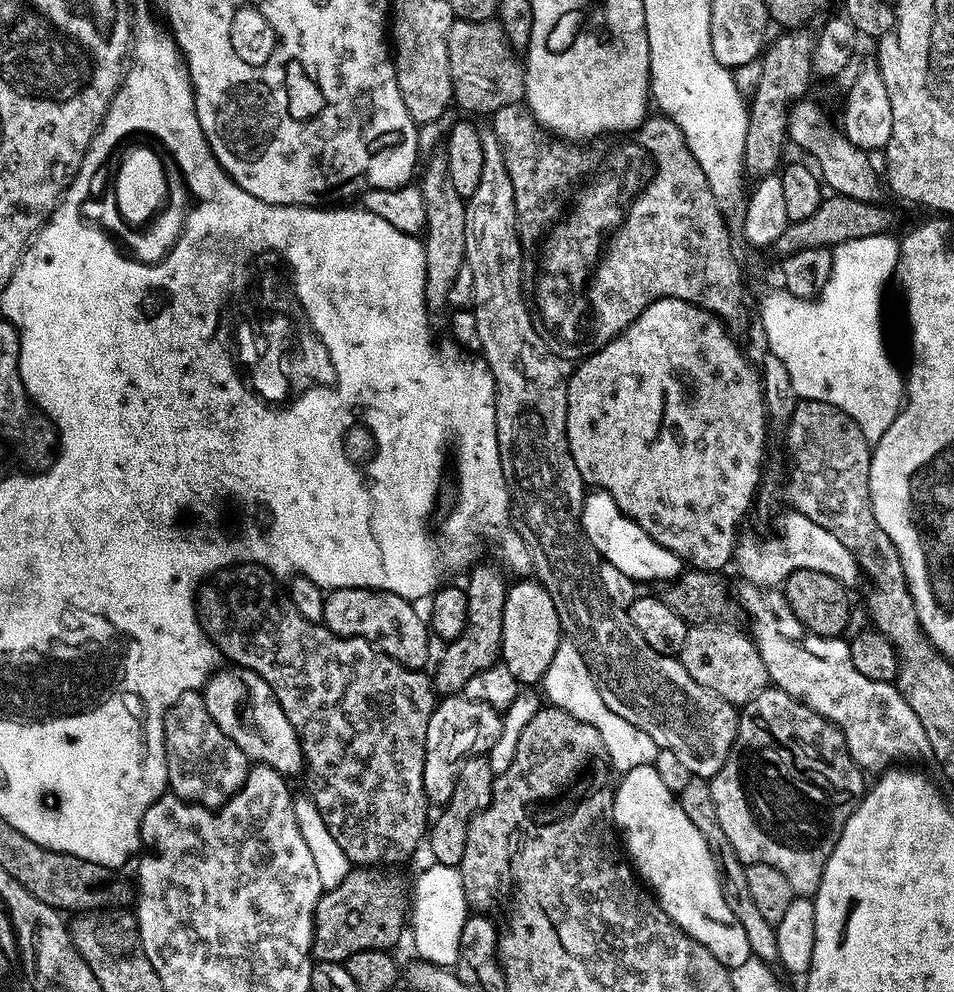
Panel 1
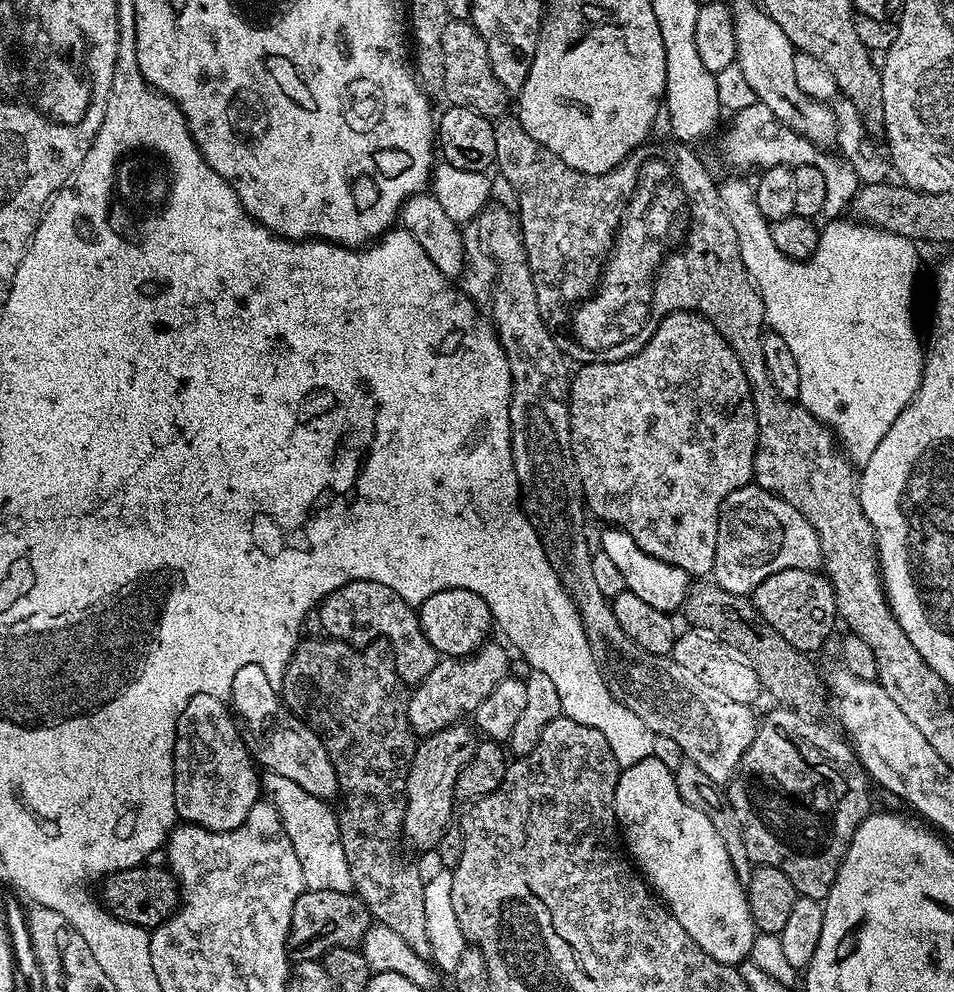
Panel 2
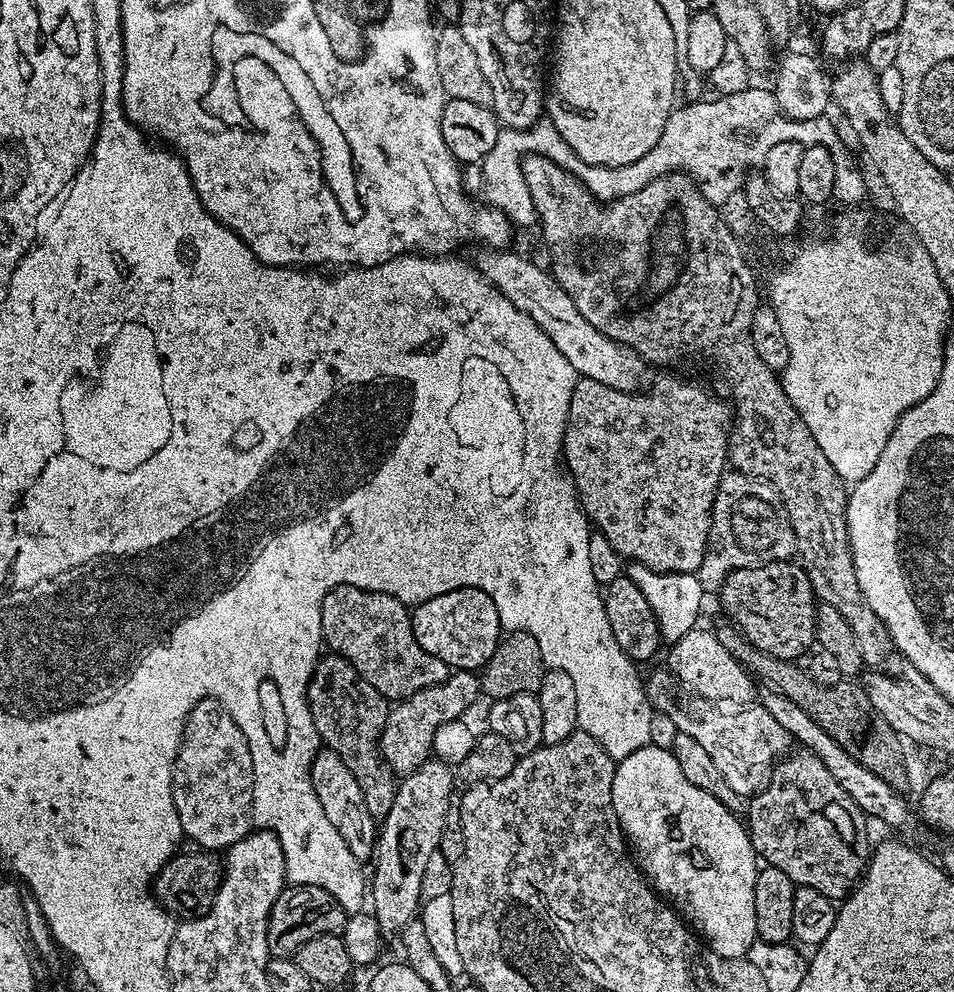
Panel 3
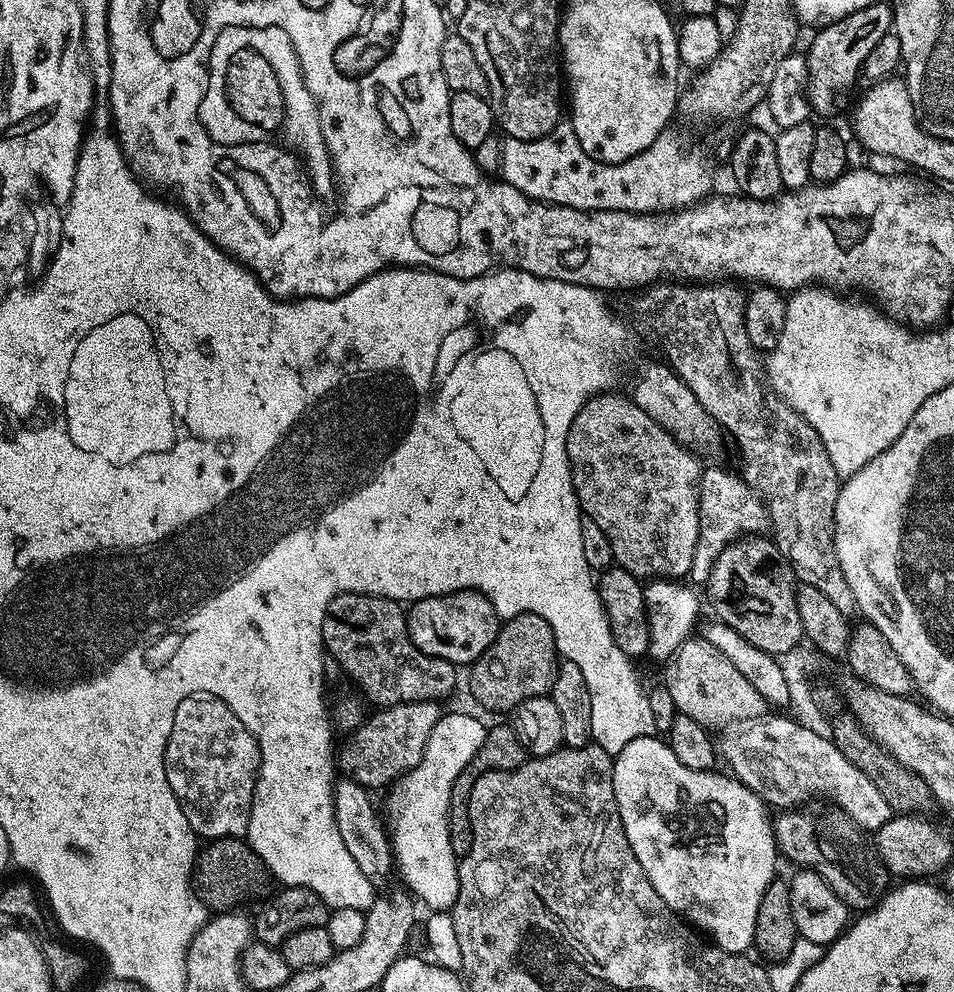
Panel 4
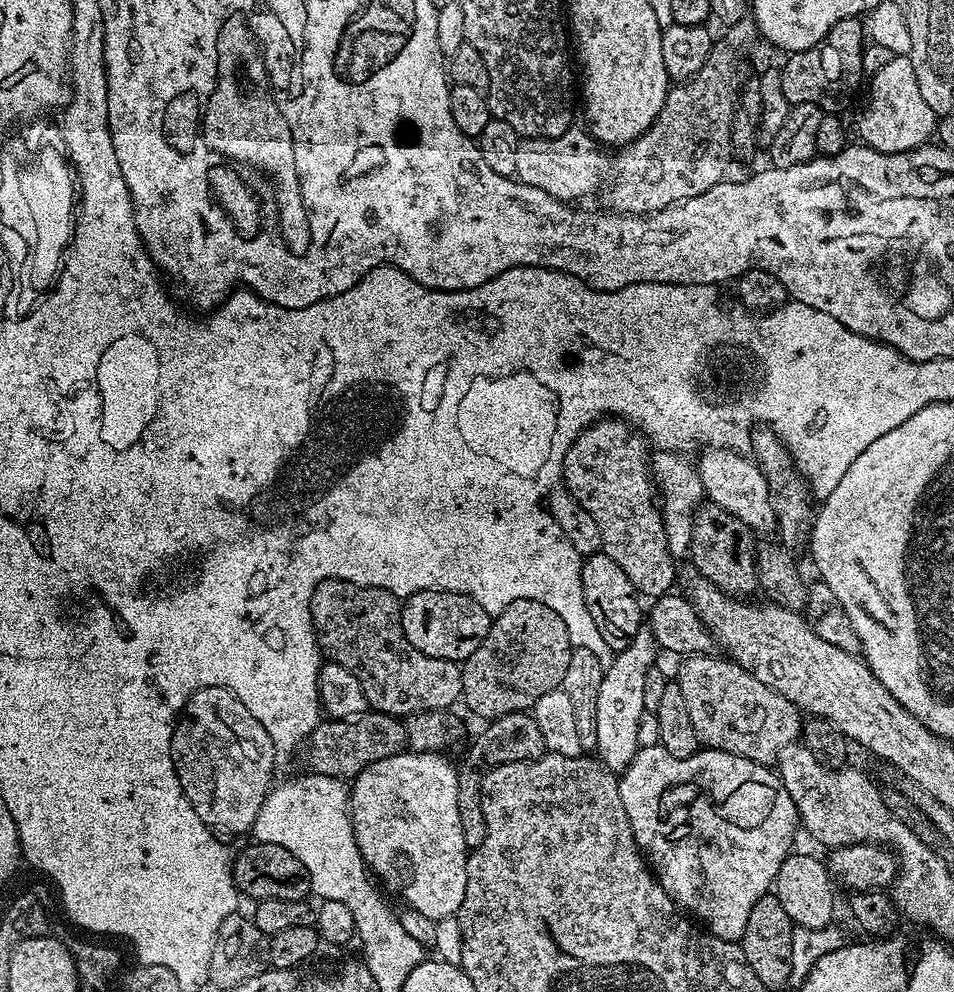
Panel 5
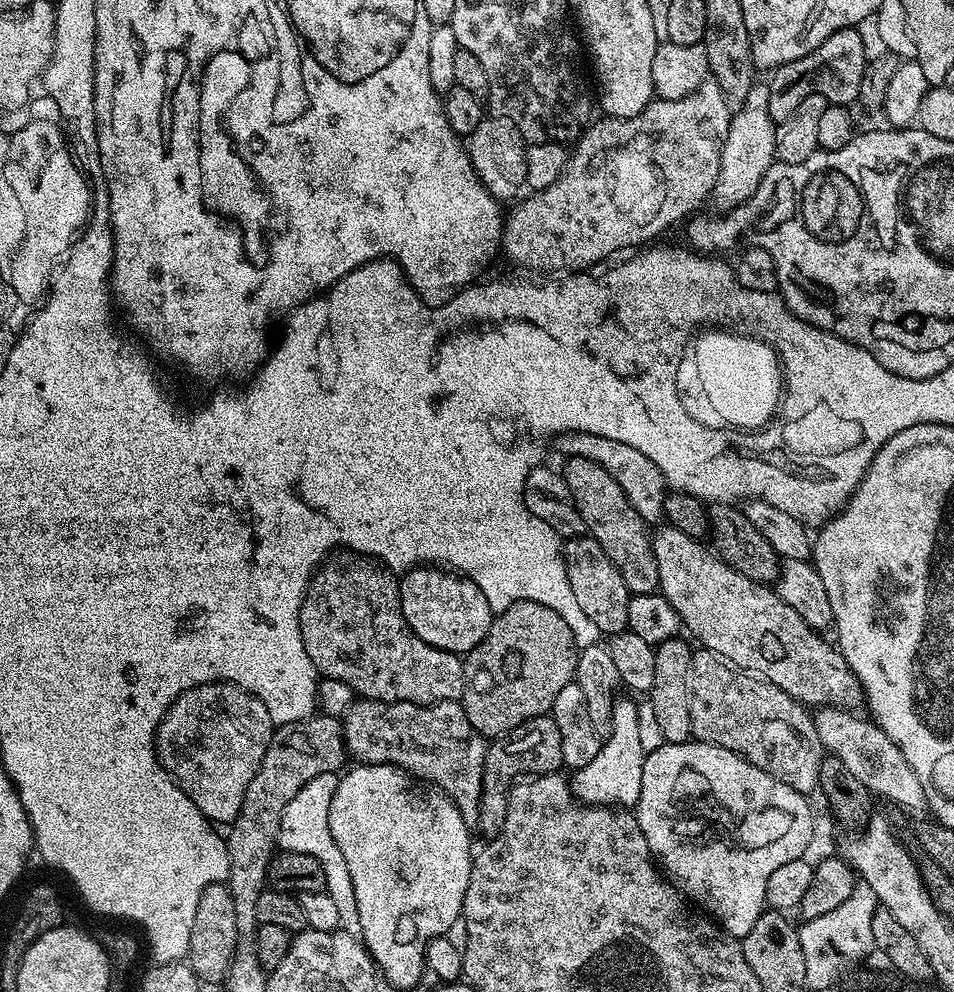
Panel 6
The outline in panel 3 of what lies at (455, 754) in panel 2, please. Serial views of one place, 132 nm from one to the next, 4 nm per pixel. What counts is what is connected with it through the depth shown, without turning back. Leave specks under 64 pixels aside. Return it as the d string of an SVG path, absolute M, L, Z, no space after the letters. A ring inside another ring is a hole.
M430 758L422 766L418 766L418 770L414 770L408 776L403 777L399 781L398 787L396 789L396 795L392 797L390 803L387 805L388 813L385 814L384 820L382 816L382 823L378 828L378 839L376 842L376 851L374 853L374 865L376 864L376 873L371 873L370 876L370 904L373 904L376 909L374 909L374 915L378 927L380 928L381 933L388 934L399 934L403 928L407 926L411 920L417 919L418 913L422 907L422 895L420 896L420 891L424 888L424 871L428 868L428 859L433 855L437 855L438 849L440 847L441 840L444 839L446 835L446 827L444 828L444 823L448 820L448 807L453 807L454 796L452 800L452 784L454 785L454 772L451 767L445 761L439 758Z

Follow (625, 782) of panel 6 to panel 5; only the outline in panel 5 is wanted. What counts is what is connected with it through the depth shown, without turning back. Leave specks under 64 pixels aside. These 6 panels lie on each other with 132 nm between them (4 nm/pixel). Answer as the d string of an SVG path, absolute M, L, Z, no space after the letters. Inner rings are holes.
M641 626L638 634L626 646L626 650L615 653L605 667L602 686L598 686L596 703L596 746L595 755L604 765L617 774L624 773L636 757L642 745L638 740L639 722L643 718L646 674L657 667L658 645L648 626Z

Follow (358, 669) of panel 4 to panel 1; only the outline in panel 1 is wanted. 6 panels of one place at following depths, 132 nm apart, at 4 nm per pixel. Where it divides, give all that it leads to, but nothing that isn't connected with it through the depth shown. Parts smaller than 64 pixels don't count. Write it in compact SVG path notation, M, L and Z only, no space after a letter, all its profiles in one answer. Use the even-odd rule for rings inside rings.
M334 588L327 593L324 600L324 617L322 623L336 636L357 636L369 640L381 652L386 653L391 660L396 660L404 668L424 670L428 664L428 640L430 628L422 617L416 613L417 605L411 600L404 600L398 594L379 592L373 588Z

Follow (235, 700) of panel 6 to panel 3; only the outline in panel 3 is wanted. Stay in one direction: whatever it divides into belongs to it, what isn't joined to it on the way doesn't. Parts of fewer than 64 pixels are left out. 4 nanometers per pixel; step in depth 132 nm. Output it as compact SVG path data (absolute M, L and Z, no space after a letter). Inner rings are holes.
M211 698L207 700L199 700L193 704L191 710L188 711L188 719L184 721L184 734L180 737L180 749L176 751L176 762L172 773L172 797L174 798L174 806L178 810L178 818L182 822L182 830L185 837L190 841L193 840L196 846L204 850L227 850L234 842L238 842L253 831L254 821L252 818L252 755L250 754L250 746L246 742L244 732L239 725L234 722L234 718L230 718L228 709L224 707L219 700Z

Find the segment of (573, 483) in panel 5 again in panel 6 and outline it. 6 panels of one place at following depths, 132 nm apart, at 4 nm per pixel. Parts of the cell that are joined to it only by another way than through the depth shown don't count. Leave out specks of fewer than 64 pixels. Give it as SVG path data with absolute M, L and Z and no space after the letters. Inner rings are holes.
M569 456L563 463L562 475L566 486L570 486L572 501L582 518L587 535L593 536L598 546L602 546L606 558L614 562L629 593L655 593L659 589L660 579L650 528L638 514L638 510L634 510L626 494L622 494L622 486L618 486L618 482L614 482L614 478L610 478L610 474L602 470L602 466L586 458Z

